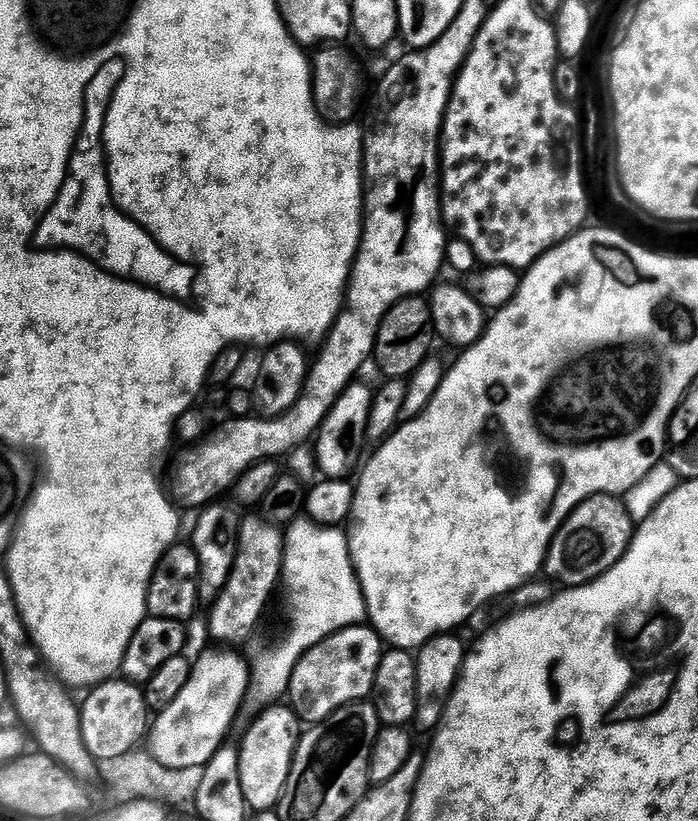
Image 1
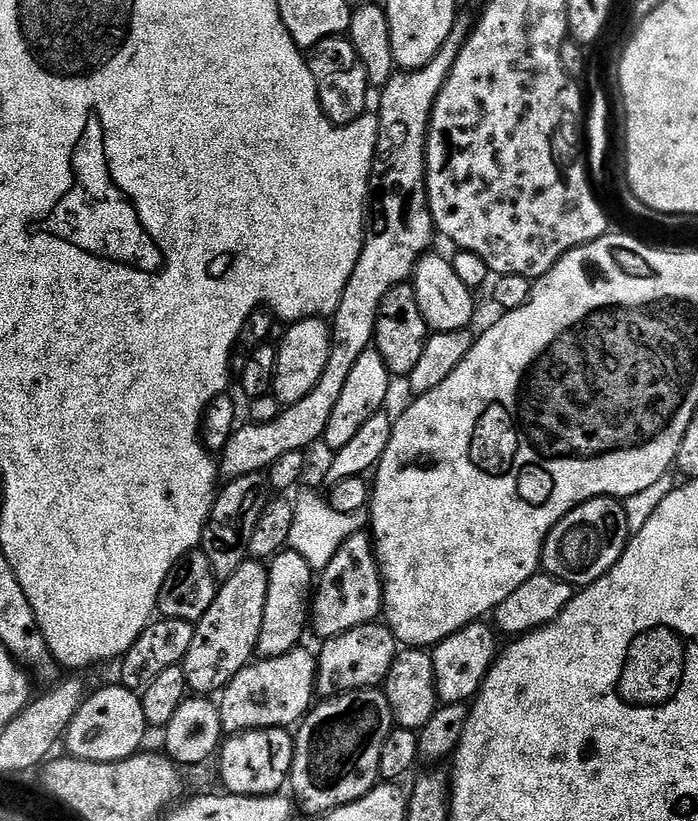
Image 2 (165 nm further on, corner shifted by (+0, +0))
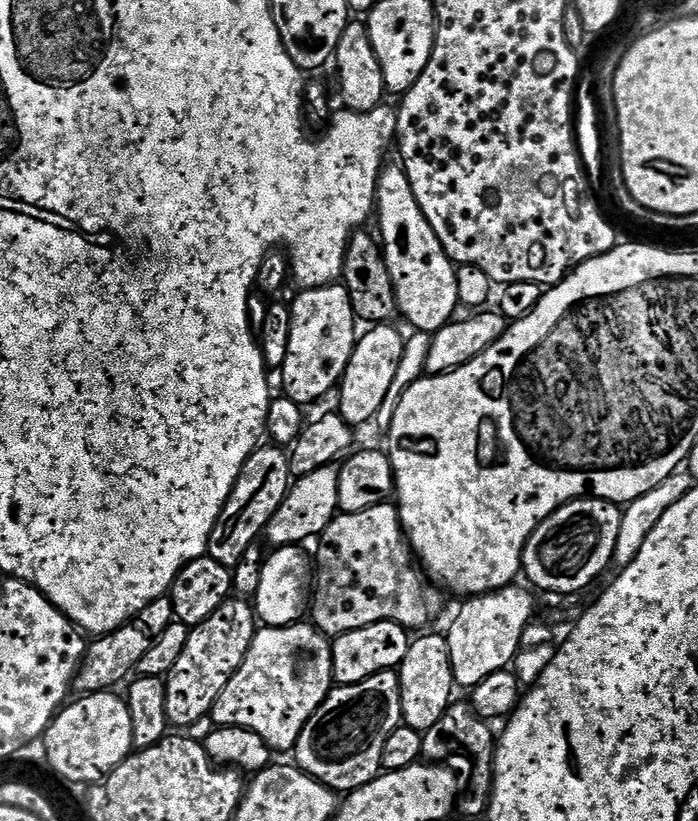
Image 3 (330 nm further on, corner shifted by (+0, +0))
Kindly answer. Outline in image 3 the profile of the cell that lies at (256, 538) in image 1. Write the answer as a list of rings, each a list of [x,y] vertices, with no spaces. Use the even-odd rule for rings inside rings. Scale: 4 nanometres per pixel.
[[[230,598],[206,622],[189,631],[186,650],[182,650],[174,670],[166,677],[166,714],[169,725],[176,730],[188,730],[191,724],[207,717],[215,700],[246,658],[256,636],[258,619],[255,607],[247,599]]]

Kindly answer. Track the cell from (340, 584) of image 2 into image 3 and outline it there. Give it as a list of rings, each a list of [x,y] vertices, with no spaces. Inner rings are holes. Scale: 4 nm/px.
[[[385,502],[357,512],[340,512],[318,537],[316,546],[310,620],[322,635],[335,638],[387,620],[401,624],[407,630],[424,630],[429,627],[428,619],[432,616],[432,604],[428,601],[429,585],[404,534],[400,509],[395,503]]]

